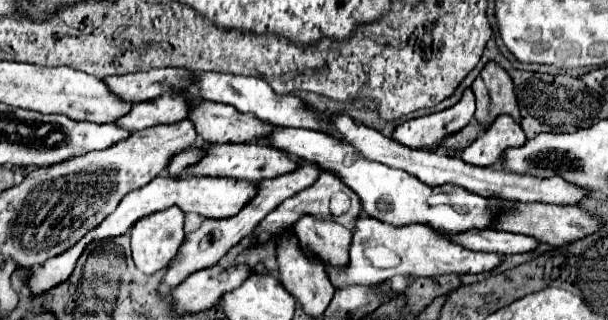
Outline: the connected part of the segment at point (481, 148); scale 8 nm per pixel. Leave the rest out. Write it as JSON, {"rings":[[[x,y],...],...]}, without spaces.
{"rings":[[[499,117],[491,129],[483,131],[471,145],[467,145],[461,153],[461,159],[471,165],[493,165],[499,163],[503,151],[507,147],[519,147],[527,141],[519,123],[511,121],[511,117]]]}

